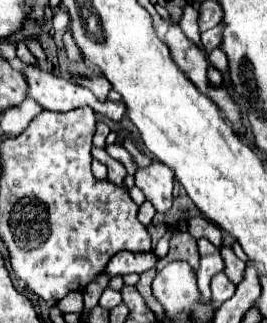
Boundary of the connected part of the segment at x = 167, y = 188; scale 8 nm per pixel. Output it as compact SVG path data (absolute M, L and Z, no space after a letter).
M159 161L139 169L135 175L135 185L145 193L147 201L151 201L159 213L167 213L173 205L173 183L173 171Z

